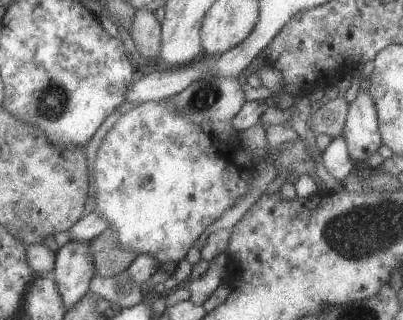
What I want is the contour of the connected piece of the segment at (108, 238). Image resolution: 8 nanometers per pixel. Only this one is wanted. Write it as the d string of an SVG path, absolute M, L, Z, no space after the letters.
M108 226L89 241L94 269L100 277L110 277L125 271L136 257L135 251L119 246L116 238L116 230Z

